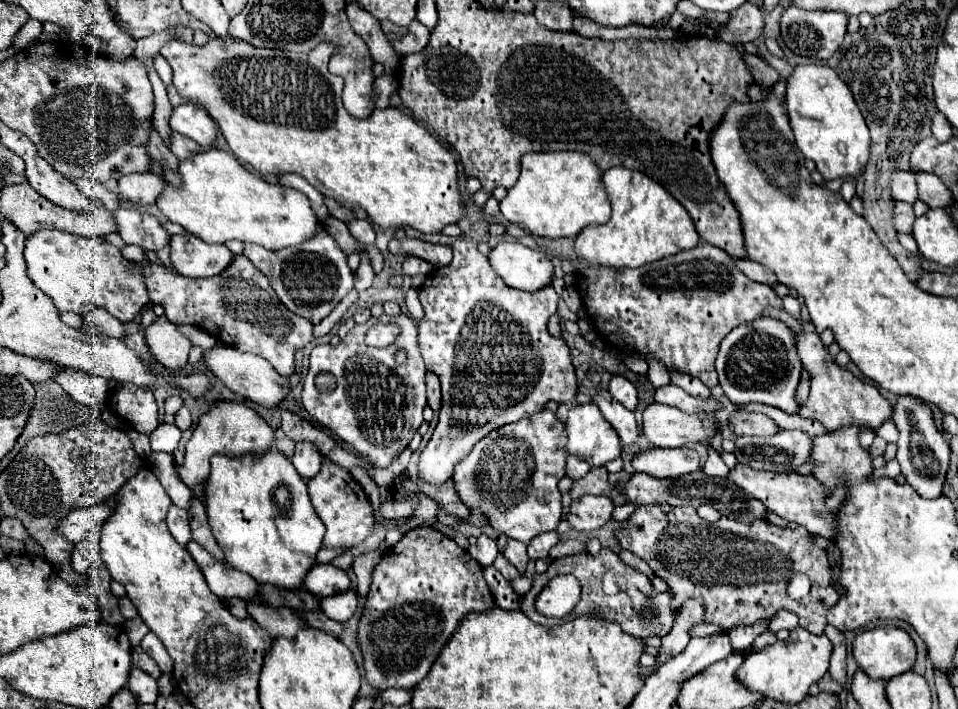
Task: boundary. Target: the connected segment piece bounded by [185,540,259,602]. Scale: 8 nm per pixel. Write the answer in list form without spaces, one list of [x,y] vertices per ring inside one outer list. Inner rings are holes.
[[[193,540],[185,548],[193,556],[197,566],[201,568],[211,592],[219,600],[225,602],[225,600],[229,600],[233,596],[243,598],[245,602],[257,600],[257,586],[259,584],[249,574],[243,574],[243,572],[239,572],[235,568],[229,568],[223,560],[215,560],[201,544],[197,544]]]

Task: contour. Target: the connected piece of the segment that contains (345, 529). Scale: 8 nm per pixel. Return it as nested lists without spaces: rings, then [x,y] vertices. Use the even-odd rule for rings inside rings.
[[[323,458],[323,466],[321,466],[319,474],[313,480],[309,480],[307,486],[309,486],[311,504],[327,528],[325,538],[323,538],[323,548],[351,550],[351,548],[359,546],[361,542],[365,542],[367,536],[371,536],[375,532],[377,518],[373,514],[369,498],[363,492],[363,488],[349,476],[347,470],[341,470],[341,466],[333,466],[333,462],[329,462],[329,458]]]

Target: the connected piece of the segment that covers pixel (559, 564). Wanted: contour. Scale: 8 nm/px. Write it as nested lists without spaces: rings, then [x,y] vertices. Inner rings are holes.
[[[601,550],[595,558],[591,554],[577,554],[577,556],[567,556],[567,558],[557,558],[549,564],[549,568],[543,572],[543,574],[535,574],[533,576],[533,586],[527,594],[523,594],[523,602],[521,602],[521,612],[525,612],[535,624],[541,624],[541,626],[559,626],[561,622],[567,622],[567,620],[575,620],[575,618],[581,618],[581,616],[589,616],[591,612],[599,612],[599,618],[605,620],[605,622],[617,622],[623,632],[635,636],[635,638],[649,638],[649,636],[665,636],[671,626],[673,626],[673,616],[669,612],[669,594],[663,592],[663,594],[657,594],[651,586],[651,580],[641,574],[641,572],[635,572],[633,568],[625,566],[619,556],[611,550]],[[605,570],[617,570],[621,572],[623,576],[623,588],[619,588],[617,594],[607,594],[603,590],[603,576],[605,576]],[[559,574],[573,574],[579,584],[581,584],[581,600],[579,604],[575,606],[575,610],[565,616],[565,620],[557,620],[557,618],[545,618],[541,614],[537,614],[533,602],[537,598],[537,594],[547,586],[547,582]]]

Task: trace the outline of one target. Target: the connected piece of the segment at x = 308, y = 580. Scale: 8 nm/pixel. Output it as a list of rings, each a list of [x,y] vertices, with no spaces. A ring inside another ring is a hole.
[[[319,564],[313,566],[311,572],[305,576],[303,586],[317,598],[333,596],[339,592],[345,592],[349,588],[349,578],[343,570],[331,566],[331,564]]]

